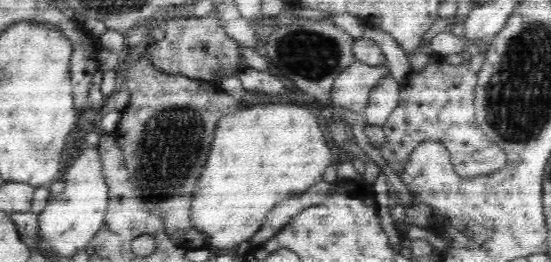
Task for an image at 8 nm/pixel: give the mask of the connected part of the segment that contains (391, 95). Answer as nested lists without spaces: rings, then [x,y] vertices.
[[[389,75],[370,91],[368,103],[363,111],[367,125],[384,125],[390,114],[398,107],[399,101],[400,83]]]

